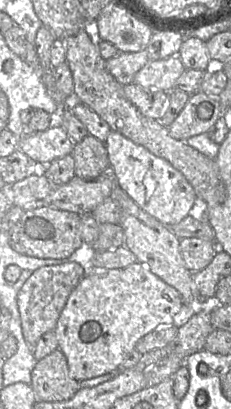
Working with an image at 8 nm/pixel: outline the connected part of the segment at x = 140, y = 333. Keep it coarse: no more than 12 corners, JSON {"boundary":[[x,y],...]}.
{"boundary":[[140,262],[88,271],[54,330],[71,376],[117,370],[173,325],[175,288]]}

